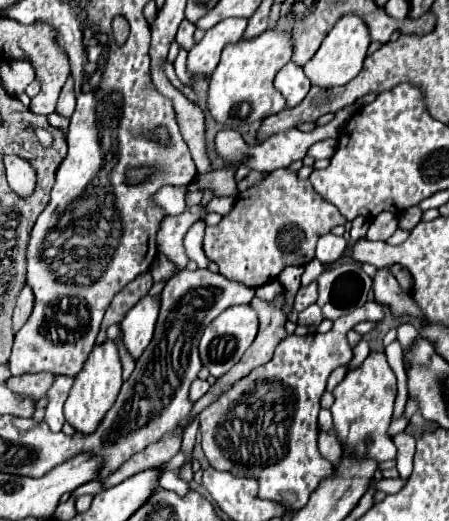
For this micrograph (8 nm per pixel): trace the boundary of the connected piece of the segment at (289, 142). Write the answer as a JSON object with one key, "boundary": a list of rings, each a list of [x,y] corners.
{"boundary":[[[351,104],[347,108],[341,108],[339,112],[335,112],[335,118],[333,122],[329,122],[327,126],[317,126],[313,132],[301,132],[301,130],[287,130],[283,134],[275,134],[271,136],[269,140],[265,140],[263,144],[247,144],[243,140],[243,136],[233,130],[233,128],[223,128],[221,132],[217,132],[215,136],[215,154],[227,164],[227,166],[249,166],[251,170],[263,170],[263,172],[273,172],[277,168],[287,168],[291,162],[295,160],[303,160],[305,154],[307,154],[307,148],[319,140],[325,140],[325,138],[337,138],[339,132],[343,132],[347,120],[355,114],[357,106]]]}

